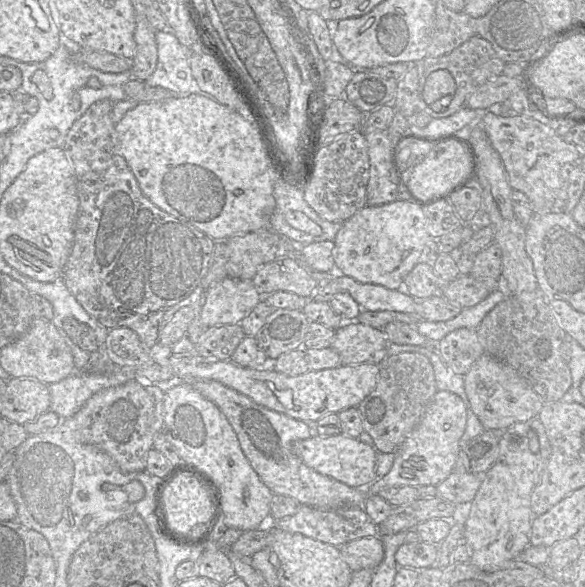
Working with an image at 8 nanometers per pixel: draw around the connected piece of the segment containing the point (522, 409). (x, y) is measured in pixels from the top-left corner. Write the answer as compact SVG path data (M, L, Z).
M486 353L464 376L464 385L471 408L486 430L507 430L516 423L538 418L544 406L539 395L514 368Z

